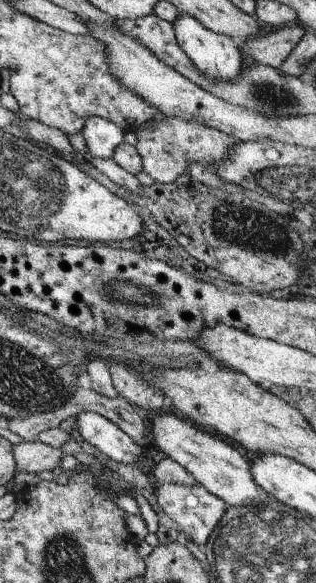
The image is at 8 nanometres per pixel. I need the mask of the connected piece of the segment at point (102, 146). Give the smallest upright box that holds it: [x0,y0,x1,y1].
[79,116,124,159]

